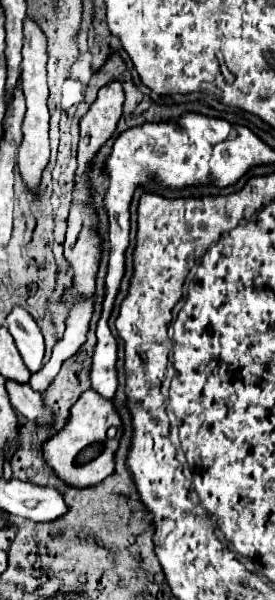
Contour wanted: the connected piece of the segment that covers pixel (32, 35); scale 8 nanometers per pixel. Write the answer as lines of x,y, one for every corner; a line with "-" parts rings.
24,20
24,48
22,48
22,92
26,98
26,116
24,116
24,140
18,152
18,170
22,176
24,186
30,192
38,192
40,180
42,180
42,172
48,164
50,158
50,144
48,144
48,84
46,84
46,42
44,42
44,34
40,32
38,24
34,24
34,20

